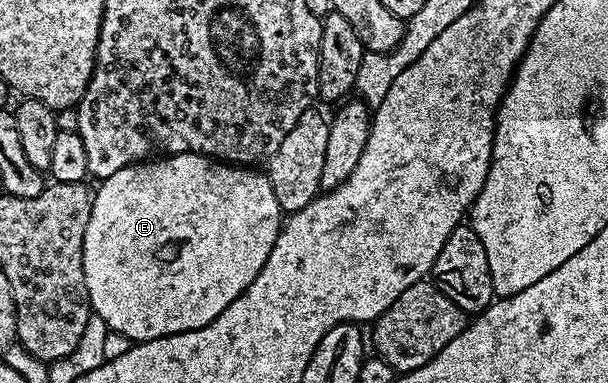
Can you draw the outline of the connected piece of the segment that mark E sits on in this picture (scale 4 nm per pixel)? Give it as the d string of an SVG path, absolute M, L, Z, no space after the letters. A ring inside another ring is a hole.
M174 153L161 156L159 159L148 159L143 163L127 165L122 171L114 171L114 175L103 178L99 182L100 190L95 190L90 211L90 223L86 223L86 239L82 251L82 267L86 279L86 291L88 301L92 304L93 314L101 316L109 327L109 330L120 332L129 338L132 343L169 337L175 333L194 331L198 327L206 327L262 271L266 263L266 255L270 255L270 247L274 247L274 239L278 239L282 228L282 210L278 199L274 199L274 187L270 187L267 176L252 167L237 167L235 164L227 164L210 157L203 157L201 153Z

